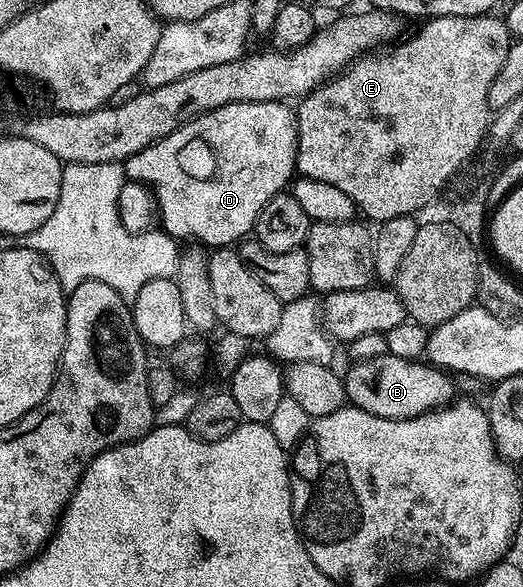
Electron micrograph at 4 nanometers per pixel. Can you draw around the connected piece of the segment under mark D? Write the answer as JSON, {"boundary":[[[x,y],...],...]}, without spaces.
{"boundary":[[[264,100],[263,102],[251,102],[250,104],[228,104],[222,108],[216,108],[213,112],[204,112],[181,124],[167,138],[147,146],[139,154],[129,157],[124,161],[123,171],[130,181],[148,184],[153,190],[153,196],[157,199],[157,210],[159,213],[159,224],[164,231],[174,238],[181,236],[194,236],[196,243],[208,246],[210,249],[223,248],[236,245],[246,239],[254,231],[259,214],[275,194],[286,191],[290,187],[295,176],[297,166],[297,113],[288,103],[279,100]]]}

